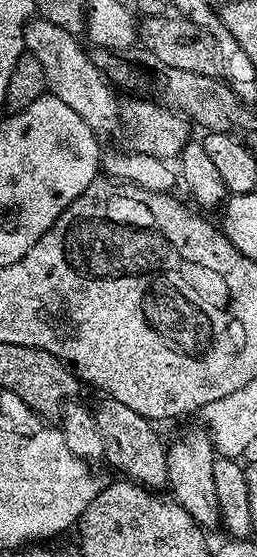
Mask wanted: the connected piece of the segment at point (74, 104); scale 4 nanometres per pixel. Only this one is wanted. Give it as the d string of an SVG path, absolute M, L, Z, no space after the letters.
M35 18L23 31L24 49L37 62L41 62L41 70L45 70L47 92L61 98L69 110L81 114L85 126L89 126L97 134L111 132L121 124L121 108L116 89L112 87L106 76L93 66L88 49L78 44L76 33L61 30L61 26L53 26L53 22Z

